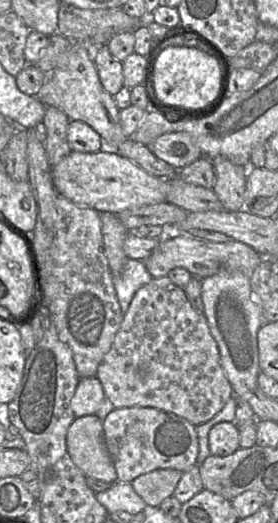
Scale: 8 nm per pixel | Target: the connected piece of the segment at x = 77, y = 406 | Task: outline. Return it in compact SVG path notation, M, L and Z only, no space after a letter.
M97 376L80 378L71 399L71 409L75 417L96 414L104 398L104 389Z

